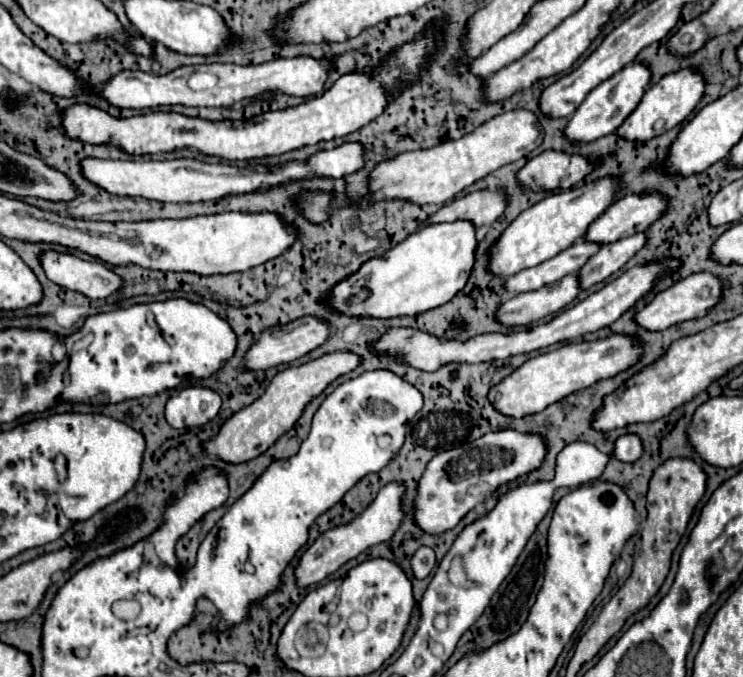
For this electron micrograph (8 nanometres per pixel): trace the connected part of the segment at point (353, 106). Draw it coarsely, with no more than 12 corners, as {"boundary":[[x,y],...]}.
{"boundary":[[436,29],[322,97],[242,121],[128,119],[88,103],[66,137],[128,155],[198,149],[250,161],[344,137],[416,81]]}

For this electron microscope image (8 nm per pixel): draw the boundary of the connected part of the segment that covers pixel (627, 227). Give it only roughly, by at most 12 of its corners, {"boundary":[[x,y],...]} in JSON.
{"boundary":[[626,195],[584,233],[606,245],[646,231],[668,199]]}

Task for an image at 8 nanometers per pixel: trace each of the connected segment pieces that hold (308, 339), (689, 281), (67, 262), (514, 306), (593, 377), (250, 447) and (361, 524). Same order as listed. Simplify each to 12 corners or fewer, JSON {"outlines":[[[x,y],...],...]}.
{"outlines":[[[316,317],[262,331],[244,355],[258,371],[304,357],[330,335]],[[690,275],[656,293],[632,319],[648,331],[704,317],[722,283]],[[44,253],[50,281],[106,299],[122,279],[98,261]],[[576,275],[502,301],[496,321],[524,327],[562,311]],[[626,335],[536,355],[492,387],[522,419],[608,379],[642,355]],[[328,353],[280,371],[262,397],[204,443],[244,463],[294,427],[304,407],[360,365]],[[388,483],[354,521],[322,533],[294,567],[324,581],[402,521],[404,487]]]}

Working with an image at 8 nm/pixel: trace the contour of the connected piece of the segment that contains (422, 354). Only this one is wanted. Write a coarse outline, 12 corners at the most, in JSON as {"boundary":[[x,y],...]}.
{"boundary":[[676,259],[628,269],[552,321],[468,341],[394,327],[376,355],[420,371],[550,347],[612,325]]}

